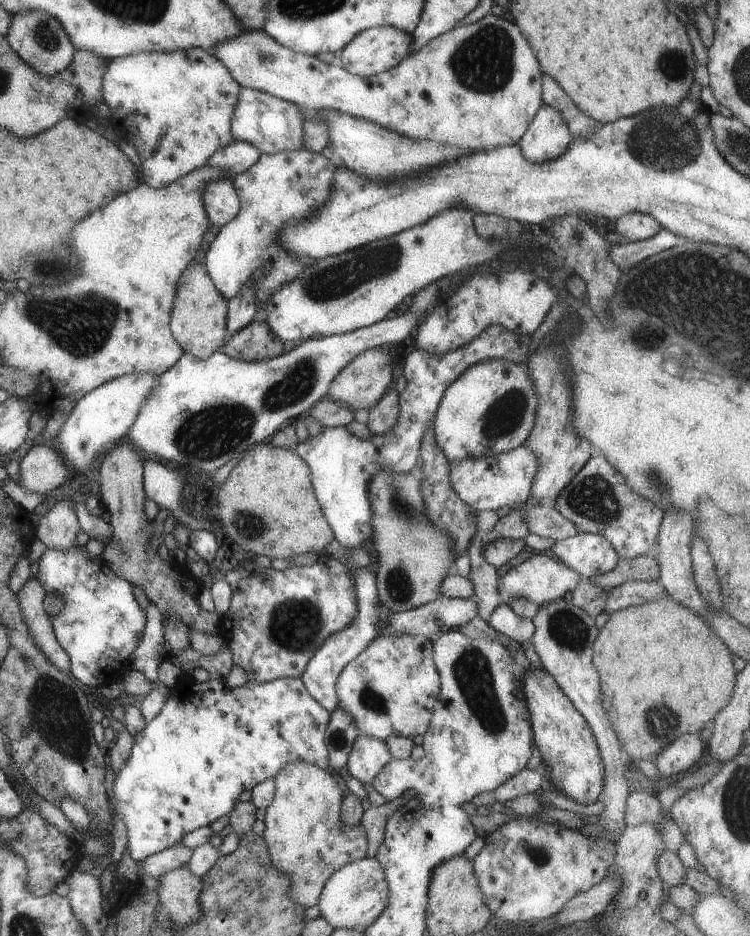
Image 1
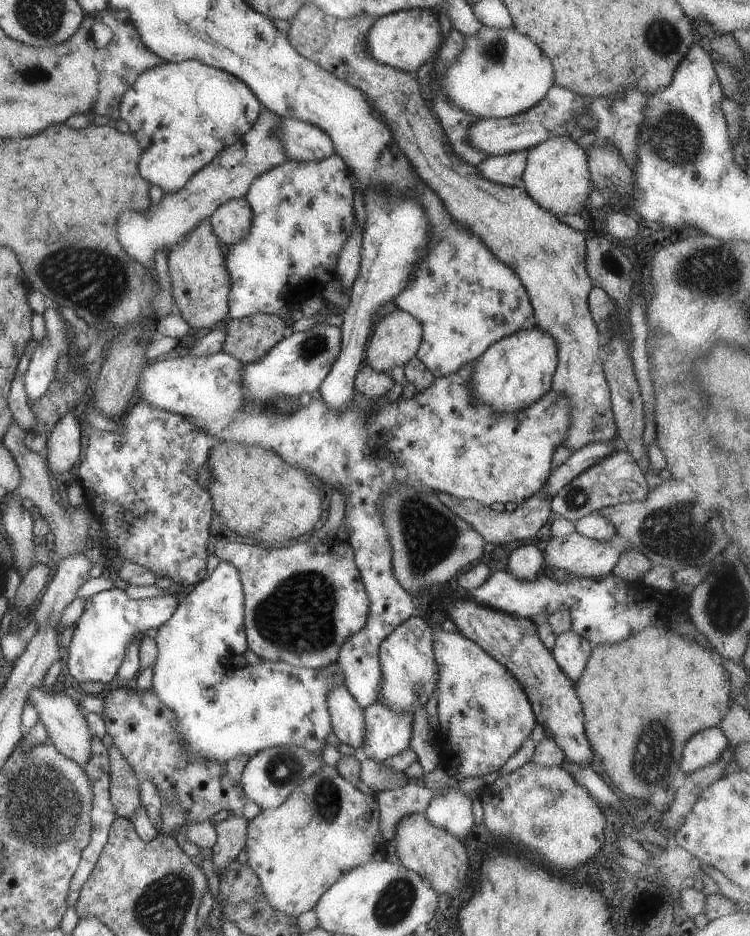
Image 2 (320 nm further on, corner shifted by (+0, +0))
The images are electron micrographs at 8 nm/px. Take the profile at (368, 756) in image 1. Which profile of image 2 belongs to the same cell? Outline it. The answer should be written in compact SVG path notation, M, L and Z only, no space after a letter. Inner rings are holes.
M377 700L363 708L364 741L361 757L381 762L408 747L412 712L396 711Z

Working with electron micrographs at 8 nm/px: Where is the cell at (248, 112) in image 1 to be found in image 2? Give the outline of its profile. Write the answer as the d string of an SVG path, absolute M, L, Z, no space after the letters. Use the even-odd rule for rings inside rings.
M279 117L278 137L285 156L292 161L320 161L334 153L325 131L303 121Z

